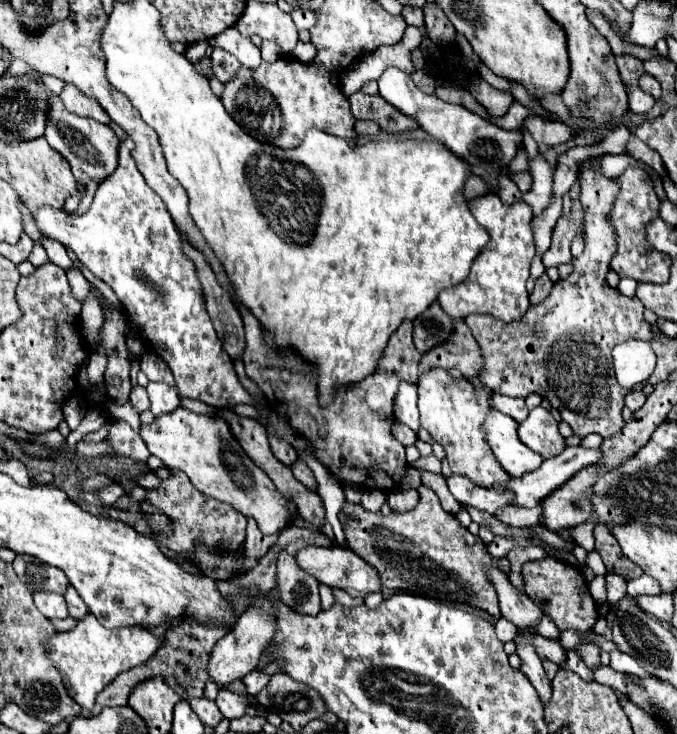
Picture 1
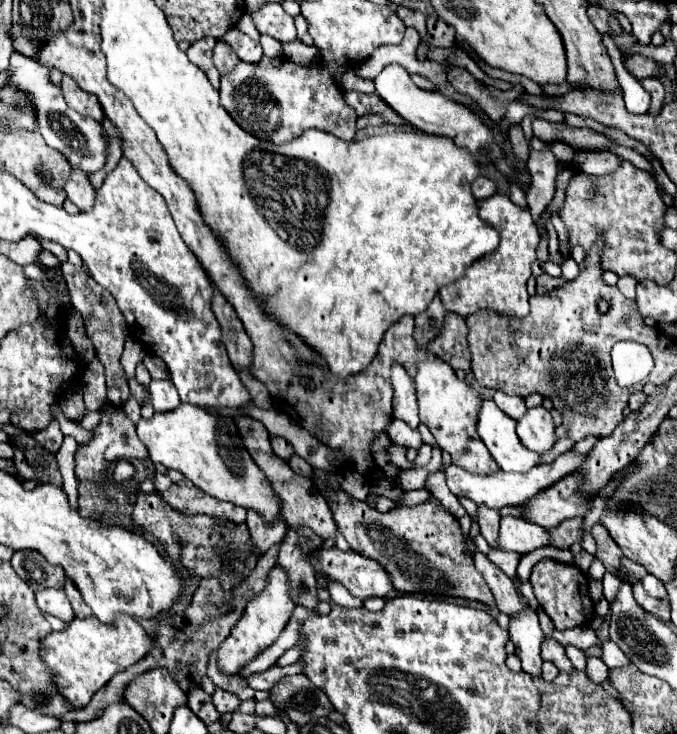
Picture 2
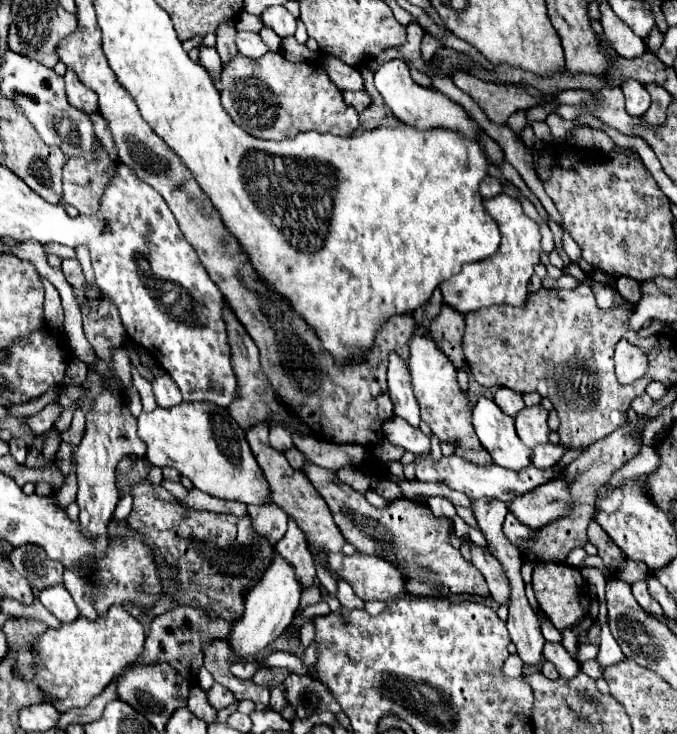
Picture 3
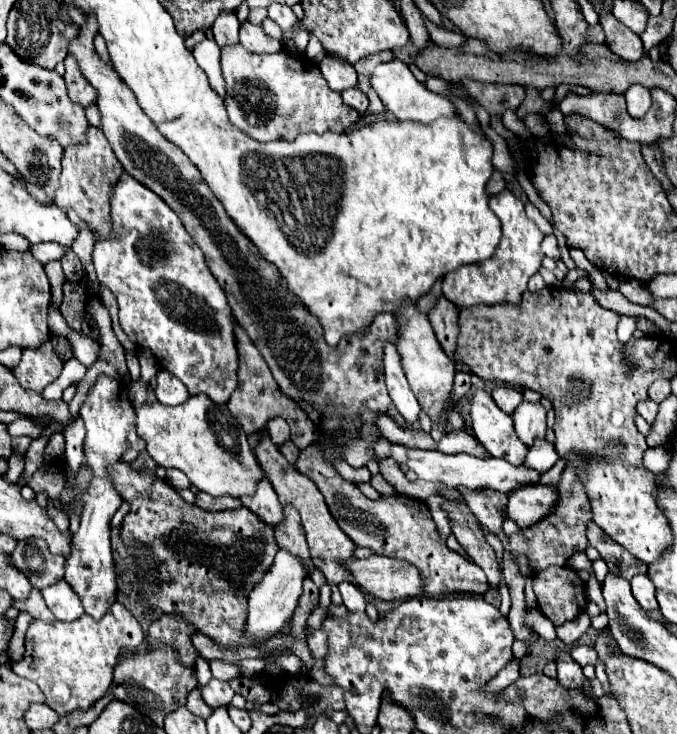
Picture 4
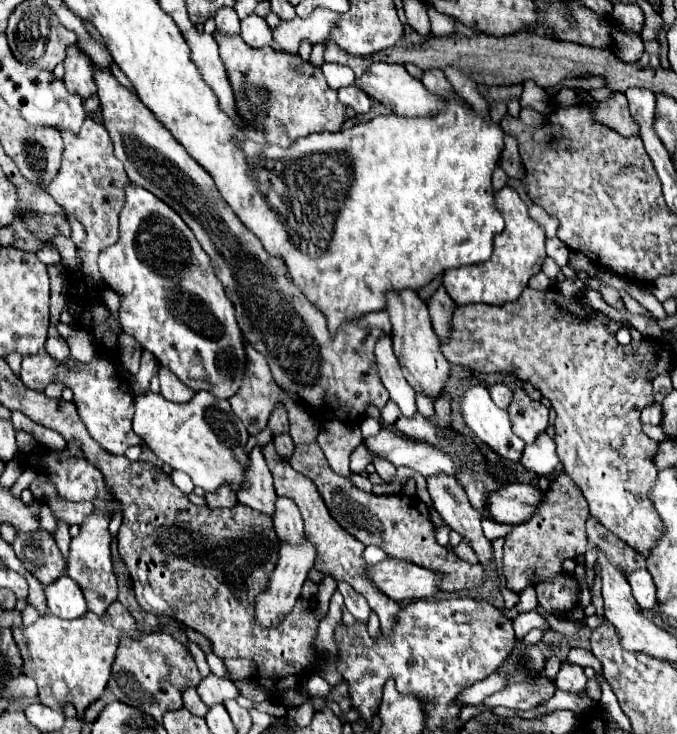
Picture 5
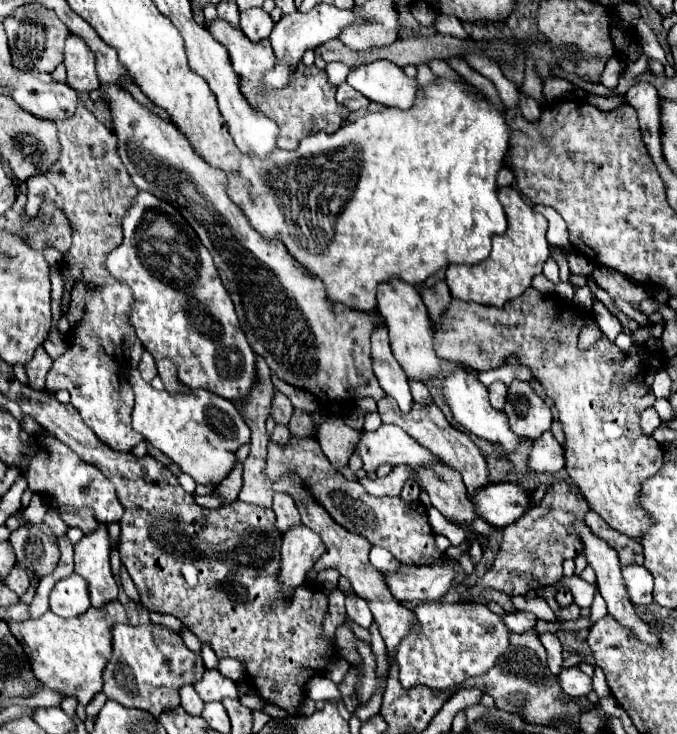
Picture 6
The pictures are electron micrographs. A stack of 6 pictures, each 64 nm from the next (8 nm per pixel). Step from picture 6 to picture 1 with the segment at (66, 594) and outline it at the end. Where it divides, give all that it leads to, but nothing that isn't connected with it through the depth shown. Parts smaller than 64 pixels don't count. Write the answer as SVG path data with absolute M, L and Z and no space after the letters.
M36 592L34 594L36 608L50 620L54 618L68 618L68 610L64 604L64 596L52 592Z

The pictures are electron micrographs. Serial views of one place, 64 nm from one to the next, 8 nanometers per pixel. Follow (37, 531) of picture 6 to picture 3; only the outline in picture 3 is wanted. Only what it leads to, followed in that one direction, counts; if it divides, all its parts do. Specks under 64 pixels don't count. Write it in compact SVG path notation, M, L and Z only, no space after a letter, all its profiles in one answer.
M36 546L14 548L8 558L12 566L30 582L34 592L40 592L54 584L62 584L64 566L48 560L42 548L36 548Z

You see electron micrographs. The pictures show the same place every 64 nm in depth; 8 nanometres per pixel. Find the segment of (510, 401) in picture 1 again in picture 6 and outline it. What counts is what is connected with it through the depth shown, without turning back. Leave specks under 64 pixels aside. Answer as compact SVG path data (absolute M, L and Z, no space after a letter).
M494 382L490 388L488 388L488 394L490 394L490 404L496 408L496 410L502 410L504 408L504 402L506 402L506 394L508 394L508 388L504 382Z

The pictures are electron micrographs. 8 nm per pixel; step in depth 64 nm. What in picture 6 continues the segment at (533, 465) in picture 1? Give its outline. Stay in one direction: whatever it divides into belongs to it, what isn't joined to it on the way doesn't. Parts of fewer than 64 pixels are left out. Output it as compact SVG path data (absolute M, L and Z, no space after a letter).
M456 366L454 372L444 380L444 388L442 388L450 408L452 408L452 414L454 414L454 420L458 424L462 424L466 430L470 430L472 434L476 434L478 438L484 438L496 446L500 446L504 452L512 454L516 452L516 446L520 442L520 438L510 430L508 426L508 416L500 410L494 410L490 406L490 400L488 400L488 392L486 392L486 386L478 382L478 378L470 376L462 366Z

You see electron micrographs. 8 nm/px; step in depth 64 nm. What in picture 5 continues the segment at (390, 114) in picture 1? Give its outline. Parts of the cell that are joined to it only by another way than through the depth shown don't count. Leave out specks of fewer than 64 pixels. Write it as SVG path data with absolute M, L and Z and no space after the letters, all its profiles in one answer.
M346 86L346 88L340 88L338 90L338 98L342 104L354 108L358 114L366 114L370 110L370 98L368 94L360 92L360 88L354 88L354 86Z

